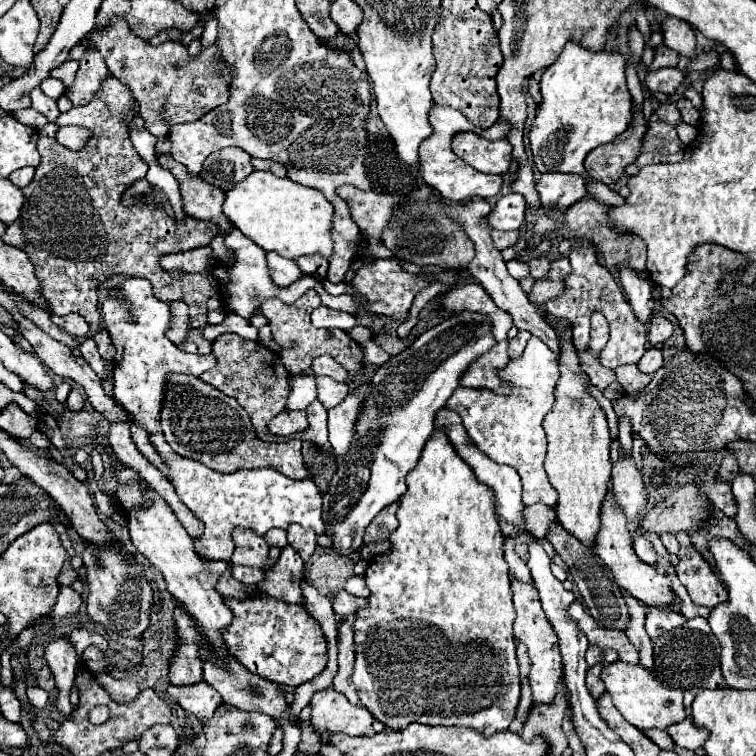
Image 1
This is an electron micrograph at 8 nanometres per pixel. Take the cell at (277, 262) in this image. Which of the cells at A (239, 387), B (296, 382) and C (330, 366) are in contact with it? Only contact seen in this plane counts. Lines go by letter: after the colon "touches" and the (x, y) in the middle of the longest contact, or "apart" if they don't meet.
A: apart
B: apart
C: apart

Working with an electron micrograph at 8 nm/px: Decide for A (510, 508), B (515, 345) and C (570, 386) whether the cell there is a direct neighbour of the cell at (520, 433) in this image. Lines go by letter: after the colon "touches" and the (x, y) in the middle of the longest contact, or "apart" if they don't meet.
A: touches (486, 453)
B: touches (523, 350)
C: touches (546, 434)

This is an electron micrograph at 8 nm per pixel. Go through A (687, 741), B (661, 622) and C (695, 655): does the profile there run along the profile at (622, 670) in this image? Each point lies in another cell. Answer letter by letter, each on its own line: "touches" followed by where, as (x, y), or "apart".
A: touches (676, 722)
B: apart
C: touches (667, 686)

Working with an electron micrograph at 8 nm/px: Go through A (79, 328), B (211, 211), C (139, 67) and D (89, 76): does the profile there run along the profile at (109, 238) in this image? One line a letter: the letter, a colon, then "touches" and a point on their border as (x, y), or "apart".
A: touches (78, 314)
B: touches (205, 220)
C: touches (128, 90)
D: touches (97, 90)

